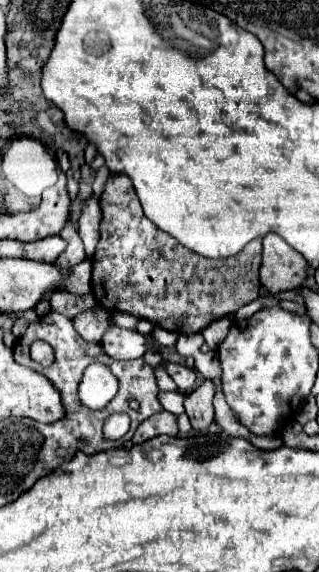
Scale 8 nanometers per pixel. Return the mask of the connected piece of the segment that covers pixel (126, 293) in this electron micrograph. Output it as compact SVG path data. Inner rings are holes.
M110 175L110 179L108 179L108 183L106 183L106 189L104 189L104 193L102 193L102 199L100 199L100 207L102 207L102 223L100 223L100 241L98 241L98 247L96 247L96 251L94 251L94 257L92 257L92 293L94 293L94 299L104 307L104 309L108 309L108 311L146 311L146 313L150 313L150 317L146 317L144 313L140 315L140 317L144 317L144 319L150 319L150 323L152 325L156 325L156 327L164 327L164 329L168 329L168 331L180 331L180 329L184 329L184 333L198 333L198 331L202 331L204 327L208 327L212 321L216 321L216 319L220 319L220 317L224 317L224 315L230 315L230 313L236 313L242 305L246 305L246 303L250 303L250 301L254 301L254 299L258 299L258 291L260 291L260 279L258 279L258 269L260 269L260 253L258 253L258 249L254 247L254 245L248 245L244 251L240 251L238 255L234 255L234 257L228 257L228 259L208 259L208 257L202 257L202 255L196 255L194 251L190 251L190 249L186 249L184 245L180 245L176 239L172 239L168 233L164 233L164 231L160 231L156 225L152 225L150 223L150 219L144 215L144 211L142 211L142 205L140 205L140 201L138 201L138 195L136 195L136 191L134 191L134 187L132 187L132 181L126 177L126 175Z

